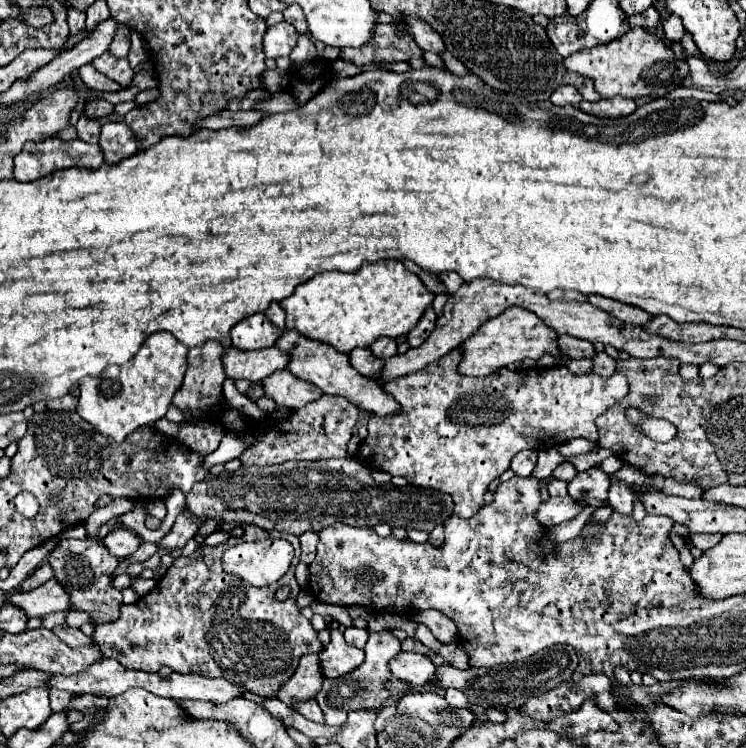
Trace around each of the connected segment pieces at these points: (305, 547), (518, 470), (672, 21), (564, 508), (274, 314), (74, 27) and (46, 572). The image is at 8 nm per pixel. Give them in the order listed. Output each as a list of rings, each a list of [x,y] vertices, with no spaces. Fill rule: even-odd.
[[[302,533],[300,535],[300,545],[302,545],[302,555],[300,555],[300,561],[310,565],[314,555],[316,555],[316,545],[318,545],[318,535],[316,533]]]
[[[520,451],[518,455],[514,455],[512,463],[510,463],[510,469],[518,475],[518,477],[528,477],[536,465],[536,457],[538,453],[536,451]]]
[[[672,15],[670,19],[664,21],[664,35],[666,35],[666,39],[670,39],[670,41],[680,41],[680,39],[682,39],[682,35],[684,35],[684,25],[682,25],[682,21],[680,21],[678,15]]]
[[[548,497],[540,503],[540,509],[536,511],[536,519],[544,527],[556,527],[568,519],[574,519],[582,511],[580,503],[576,503],[572,497]]]
[[[272,301],[272,305],[266,309],[264,315],[266,315],[268,321],[272,321],[276,327],[284,329],[284,317],[286,317],[286,313],[284,313],[284,309],[282,309],[276,301]]]
[[[68,9],[68,25],[70,25],[70,35],[76,35],[82,27],[86,27],[84,25],[84,21],[86,21],[86,13],[82,13],[82,11],[76,11],[76,9]]]
[[[42,563],[40,567],[36,567],[36,569],[34,569],[26,579],[24,579],[24,583],[22,583],[22,591],[32,591],[34,587],[46,583],[46,581],[52,579],[52,577],[54,577],[52,567],[50,567],[48,563]]]

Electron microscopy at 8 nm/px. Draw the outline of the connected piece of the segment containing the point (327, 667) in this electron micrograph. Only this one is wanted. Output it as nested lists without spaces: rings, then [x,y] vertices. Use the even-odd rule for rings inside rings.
[[[332,629],[330,643],[320,651],[320,669],[326,679],[336,679],[354,671],[364,661],[364,651],[348,645],[340,629]]]

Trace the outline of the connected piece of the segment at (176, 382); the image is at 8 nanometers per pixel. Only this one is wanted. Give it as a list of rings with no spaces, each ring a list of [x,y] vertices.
[[[152,333],[140,347],[140,351],[124,365],[112,365],[100,377],[80,379],[80,399],[76,413],[94,425],[98,433],[120,443],[132,431],[142,425],[152,425],[166,415],[174,393],[180,389],[186,373],[188,347],[180,343],[172,333]]]

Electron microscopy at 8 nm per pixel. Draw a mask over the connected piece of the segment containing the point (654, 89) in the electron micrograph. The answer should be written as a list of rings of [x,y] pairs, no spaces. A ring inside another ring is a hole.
[[[634,27],[626,35],[614,39],[612,43],[584,49],[580,53],[564,59],[564,67],[568,71],[590,77],[596,83],[596,91],[600,97],[612,99],[616,95],[638,99],[638,97],[666,97],[670,91],[678,89],[682,81],[688,77],[688,63],[684,57],[676,57],[666,43],[654,33]]]

